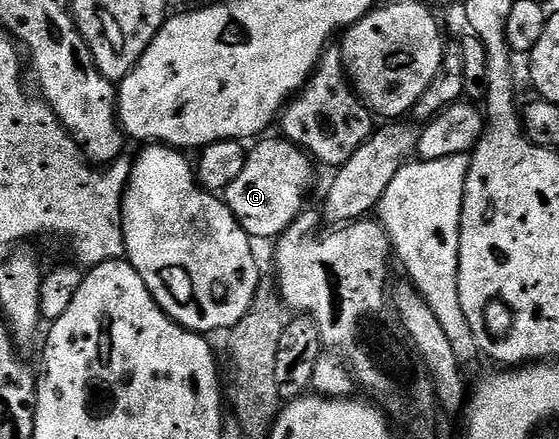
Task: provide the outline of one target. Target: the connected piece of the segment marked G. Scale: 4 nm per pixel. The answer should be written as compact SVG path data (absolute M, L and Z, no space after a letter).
M276 137L270 138L269 141L257 140L255 142L257 145L247 150L244 166L238 174L238 179L234 179L234 183L230 183L230 187L222 194L222 200L234 215L234 219L238 219L238 223L253 239L259 239L259 237L275 239L286 232L292 225L292 220L305 208L304 196L311 191L312 180L316 177L317 166L312 158L303 149L299 149L293 141Z

